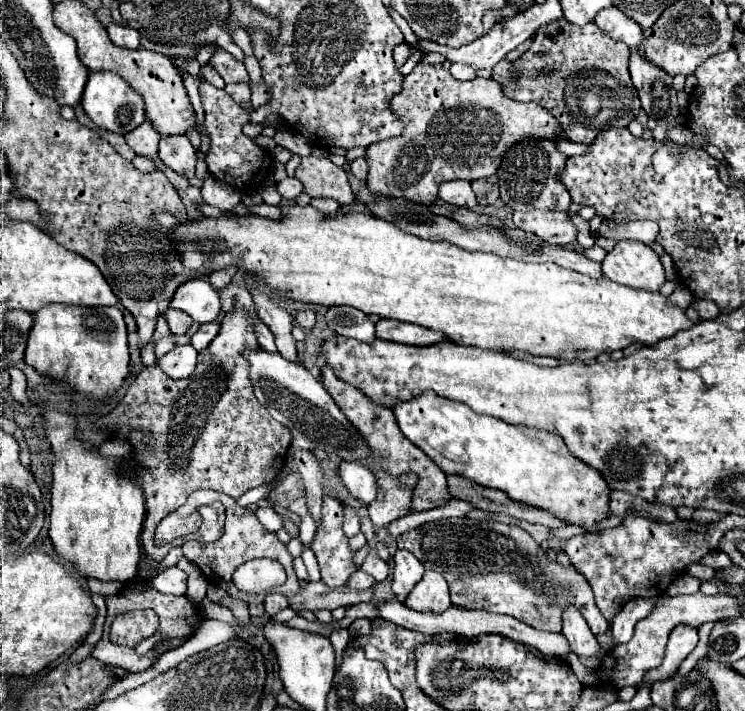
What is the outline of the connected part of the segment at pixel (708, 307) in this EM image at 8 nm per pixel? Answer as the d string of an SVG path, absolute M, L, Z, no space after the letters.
M695 299L693 307L697 309L701 319L713 319L713 317L719 315L719 307L713 301L709 301L709 299Z

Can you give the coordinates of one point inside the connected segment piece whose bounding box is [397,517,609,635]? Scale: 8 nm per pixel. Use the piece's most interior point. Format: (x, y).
(489, 565)

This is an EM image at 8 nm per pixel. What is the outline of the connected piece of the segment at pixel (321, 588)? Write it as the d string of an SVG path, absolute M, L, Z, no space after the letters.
M309 581L305 589L301 589L295 597L289 599L291 609L297 613L303 609L317 611L317 609L337 609L345 605L357 605L357 603L367 603L373 601L375 589L365 589L365 591L349 591L347 587L333 587L329 589L325 583Z

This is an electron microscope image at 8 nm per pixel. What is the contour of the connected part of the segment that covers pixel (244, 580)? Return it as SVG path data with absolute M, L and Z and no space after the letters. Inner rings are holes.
M254 559L239 566L232 581L237 589L245 593L263 593L284 584L286 573L282 565L275 560Z

